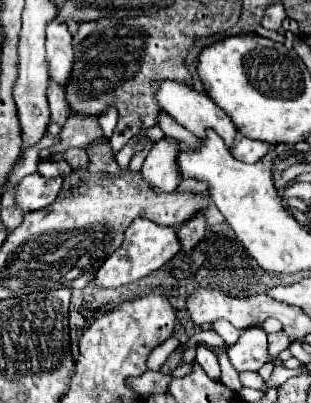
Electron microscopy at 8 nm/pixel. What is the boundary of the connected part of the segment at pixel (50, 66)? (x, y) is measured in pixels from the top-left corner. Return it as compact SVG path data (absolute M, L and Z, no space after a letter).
M51 20L47 26L47 72L65 90L73 68L73 44L67 26Z

